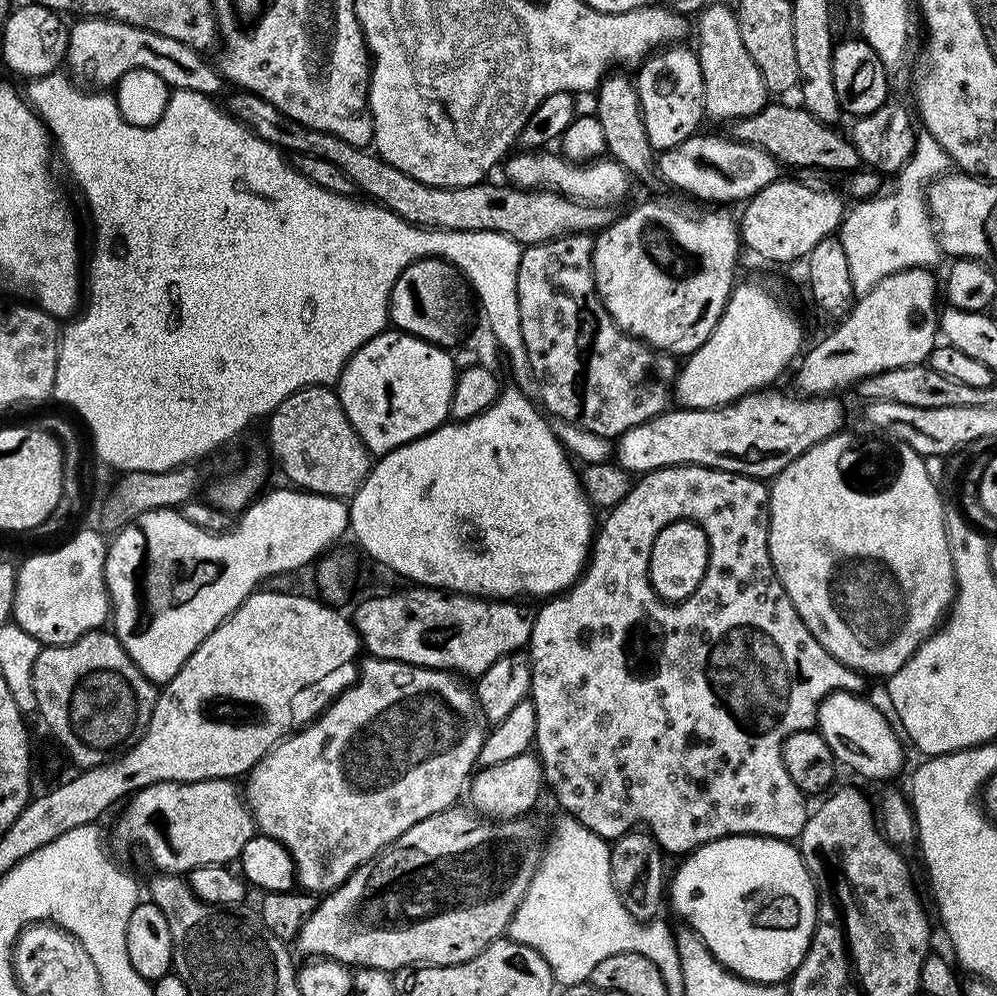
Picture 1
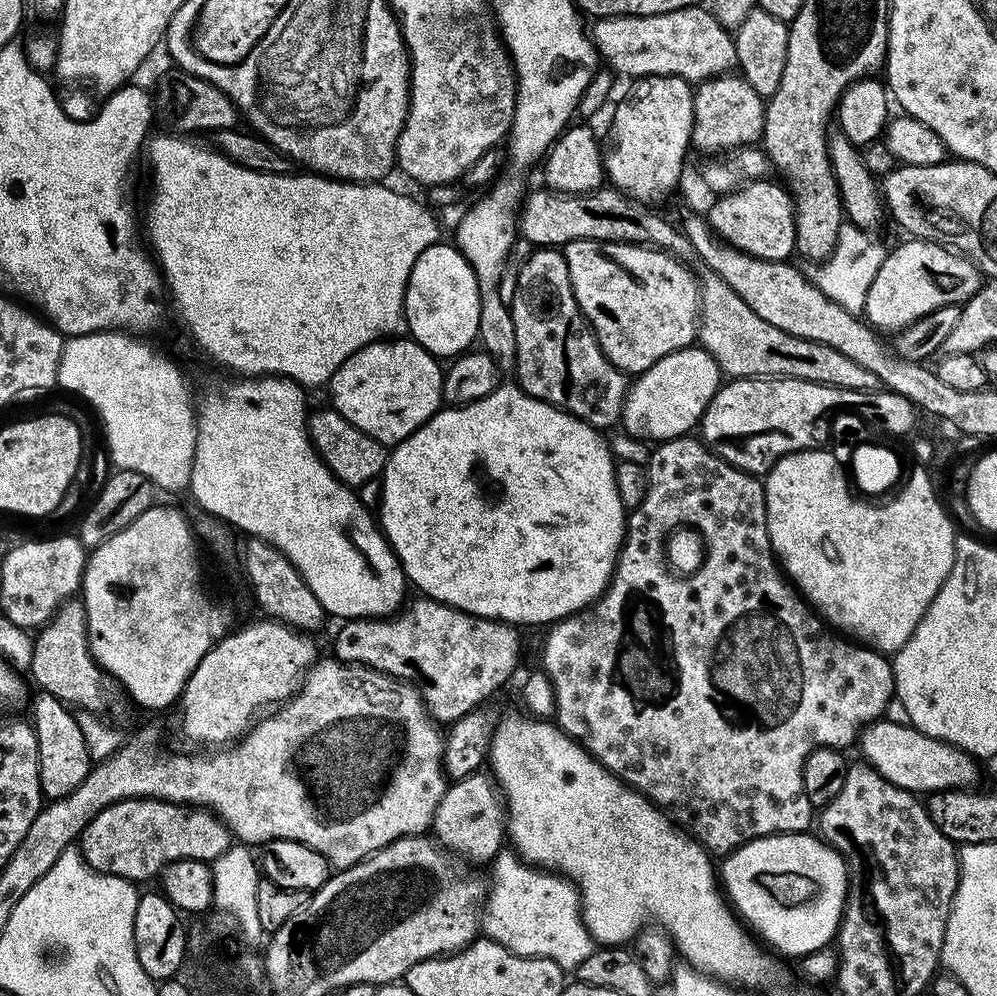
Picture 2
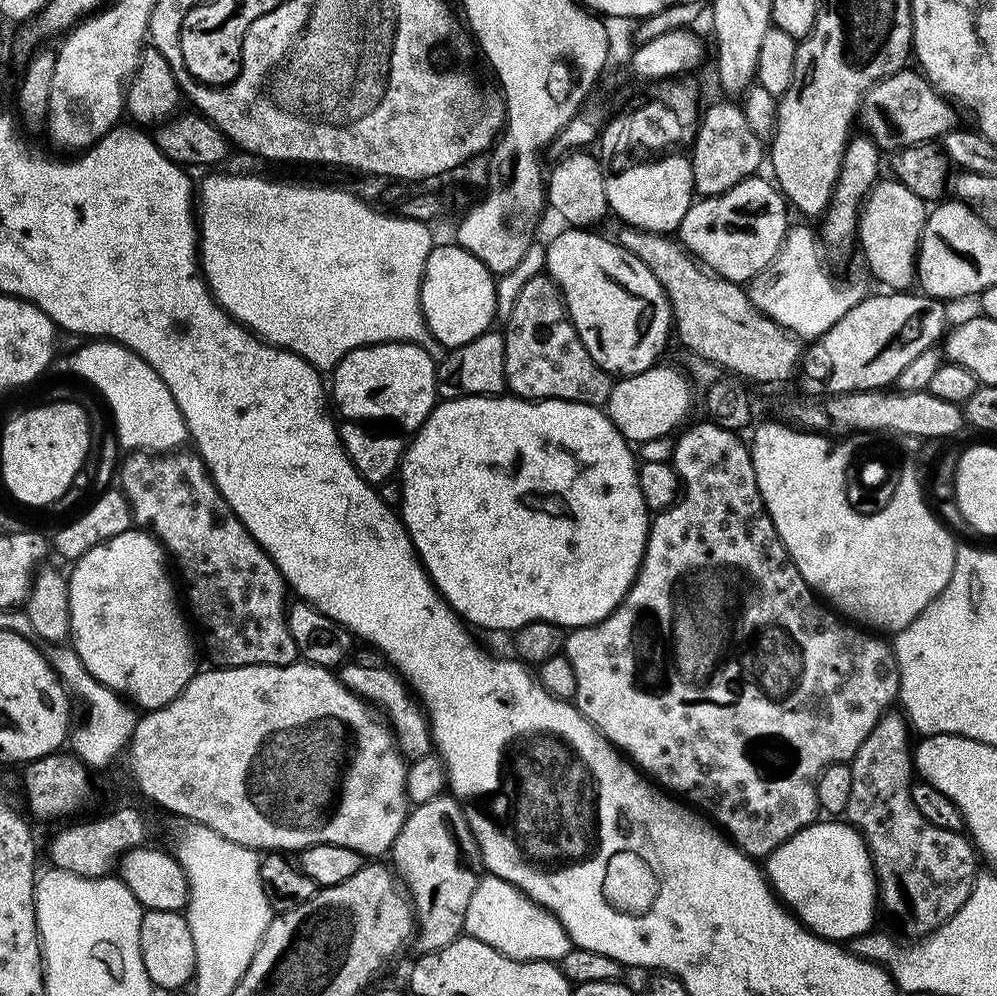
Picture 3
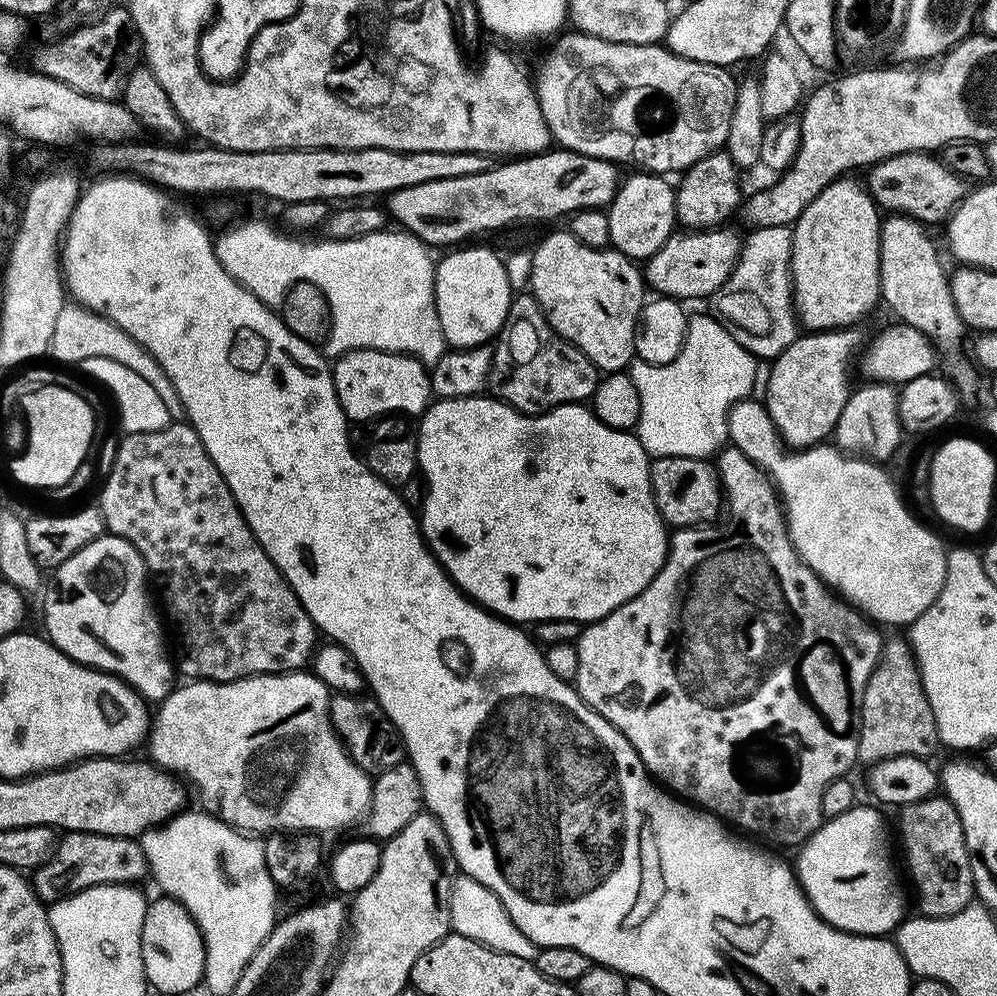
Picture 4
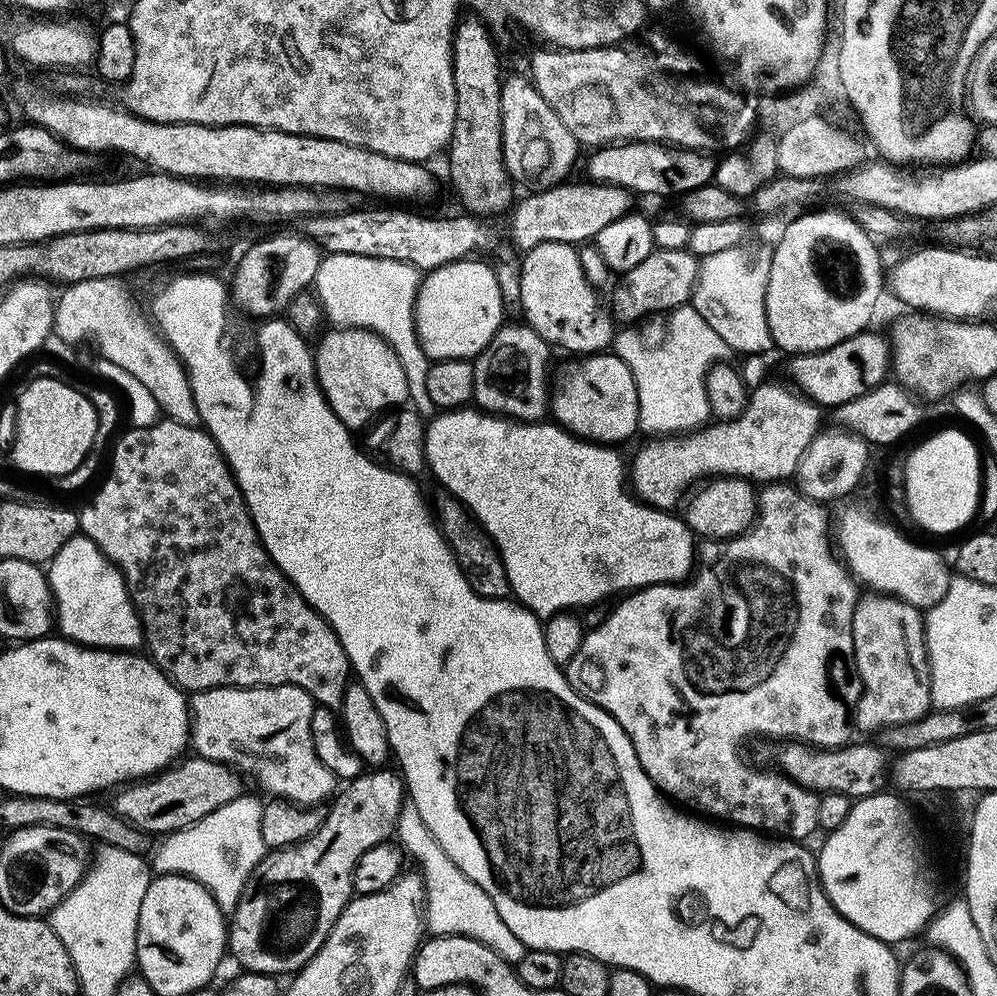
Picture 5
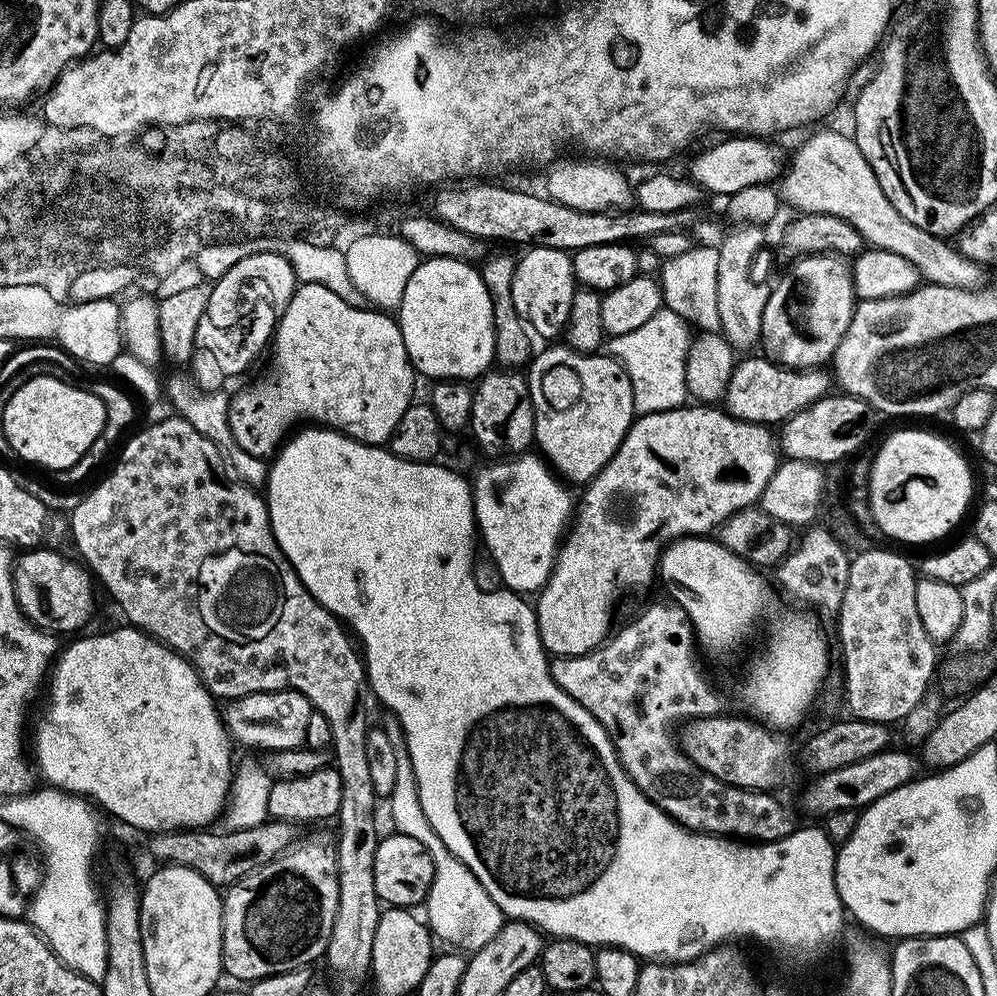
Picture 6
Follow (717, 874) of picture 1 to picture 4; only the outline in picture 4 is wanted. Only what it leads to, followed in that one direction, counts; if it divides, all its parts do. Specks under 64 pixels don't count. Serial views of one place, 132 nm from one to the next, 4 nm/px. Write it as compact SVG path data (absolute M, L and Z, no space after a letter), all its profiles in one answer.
M857 806L846 810L846 814L825 819L817 832L799 845L796 864L794 860L794 875L816 913L835 928L855 932L858 936L883 937L891 933L906 916L904 896L896 881L896 868L888 864L888 828L880 817L881 809L876 808Z

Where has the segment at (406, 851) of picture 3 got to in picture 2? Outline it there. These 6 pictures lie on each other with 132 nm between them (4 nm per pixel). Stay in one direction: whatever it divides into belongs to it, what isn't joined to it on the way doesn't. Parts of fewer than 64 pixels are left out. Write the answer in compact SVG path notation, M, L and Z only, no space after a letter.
M483 771L471 772L466 778L449 783L430 828L447 851L473 865L495 860L506 844L506 805L493 777Z

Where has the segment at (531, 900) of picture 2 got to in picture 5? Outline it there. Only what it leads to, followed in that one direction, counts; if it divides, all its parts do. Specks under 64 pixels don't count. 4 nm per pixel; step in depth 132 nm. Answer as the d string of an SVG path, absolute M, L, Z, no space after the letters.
M405 802L398 814L398 822L394 833L399 847L409 857L416 859L415 867L424 877L424 910L426 913L426 928L432 936L469 936L494 950L503 960L515 966L524 957L525 946L502 922L502 914L494 906L490 894L482 890L442 850L440 843L430 834L430 826L422 822L422 814L411 802Z

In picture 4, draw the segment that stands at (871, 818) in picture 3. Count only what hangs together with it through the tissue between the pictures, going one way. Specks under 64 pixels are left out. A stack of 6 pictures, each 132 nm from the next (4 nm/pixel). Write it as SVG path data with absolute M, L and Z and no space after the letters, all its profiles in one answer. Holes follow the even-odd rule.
M900 636L887 637L884 649L880 652L880 663L874 674L866 682L866 690L862 694L862 710L860 711L860 737L858 738L857 761L865 766L891 756L923 756L931 757L935 748L941 747L938 726L934 722L934 710L930 710L930 702L924 693L924 683L920 677L920 668L916 665L916 655L912 653L912 645ZM943 795L917 804L906 804L900 812L900 844L904 847L904 860L916 887L919 911L926 916L958 914L976 896L972 855L966 846L966 834L962 830L962 818L958 810Z

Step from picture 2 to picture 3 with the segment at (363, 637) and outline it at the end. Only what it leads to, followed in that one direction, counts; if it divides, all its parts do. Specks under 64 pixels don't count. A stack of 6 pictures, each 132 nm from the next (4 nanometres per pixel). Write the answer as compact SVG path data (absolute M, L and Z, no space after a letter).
M346 662L339 667L340 681L350 689L354 695L368 701L373 708L379 710L386 717L392 729L396 747L400 755L409 761L417 760L429 755L433 751L432 729L429 727L429 718L421 701L417 699L405 678L391 666L380 664L352 664Z

